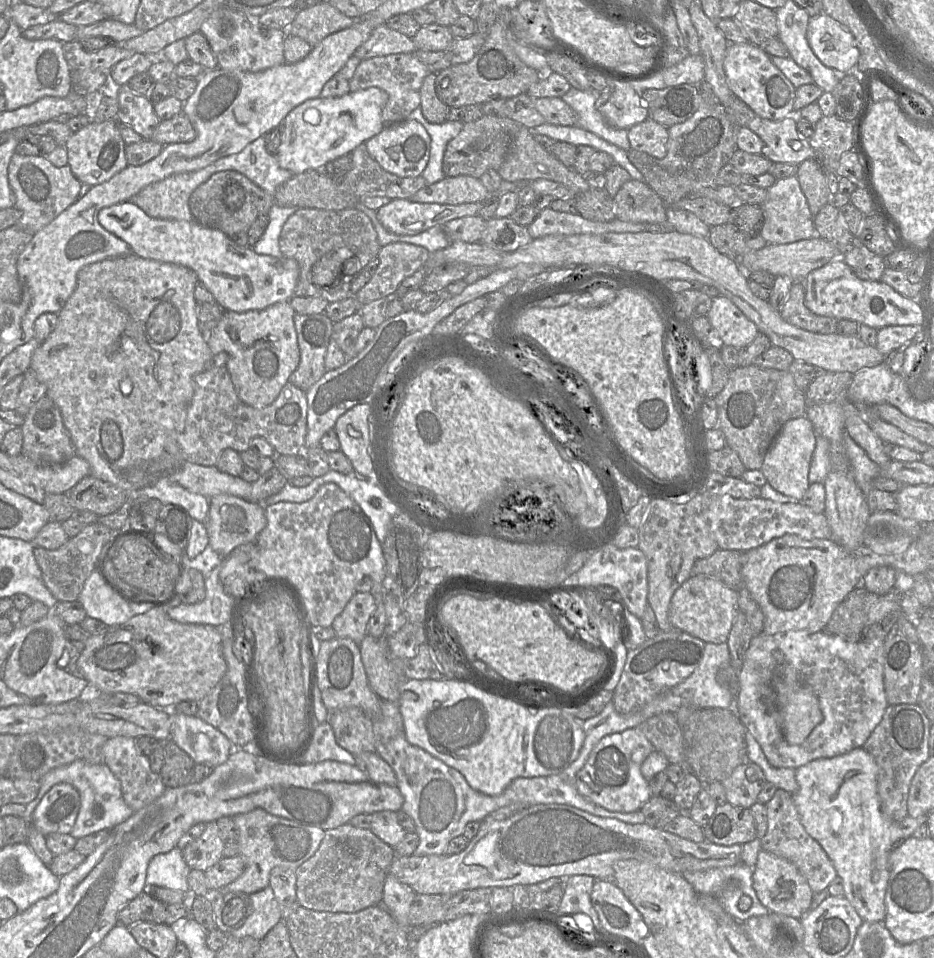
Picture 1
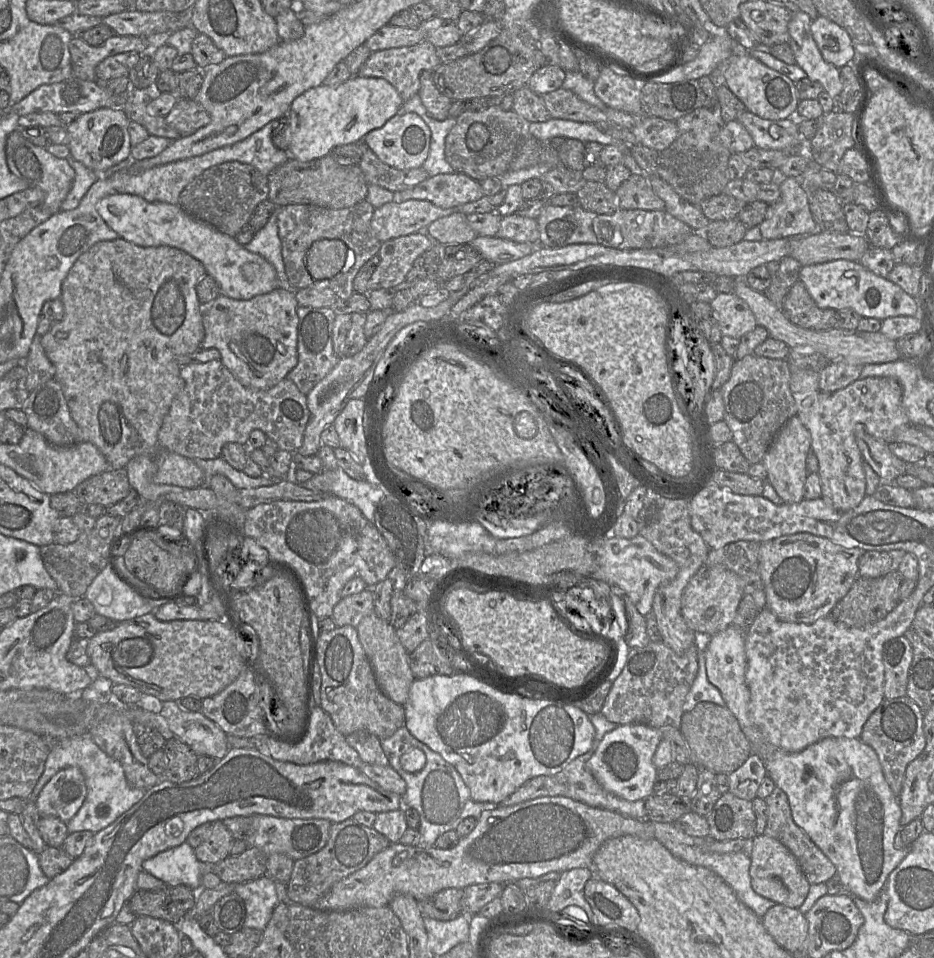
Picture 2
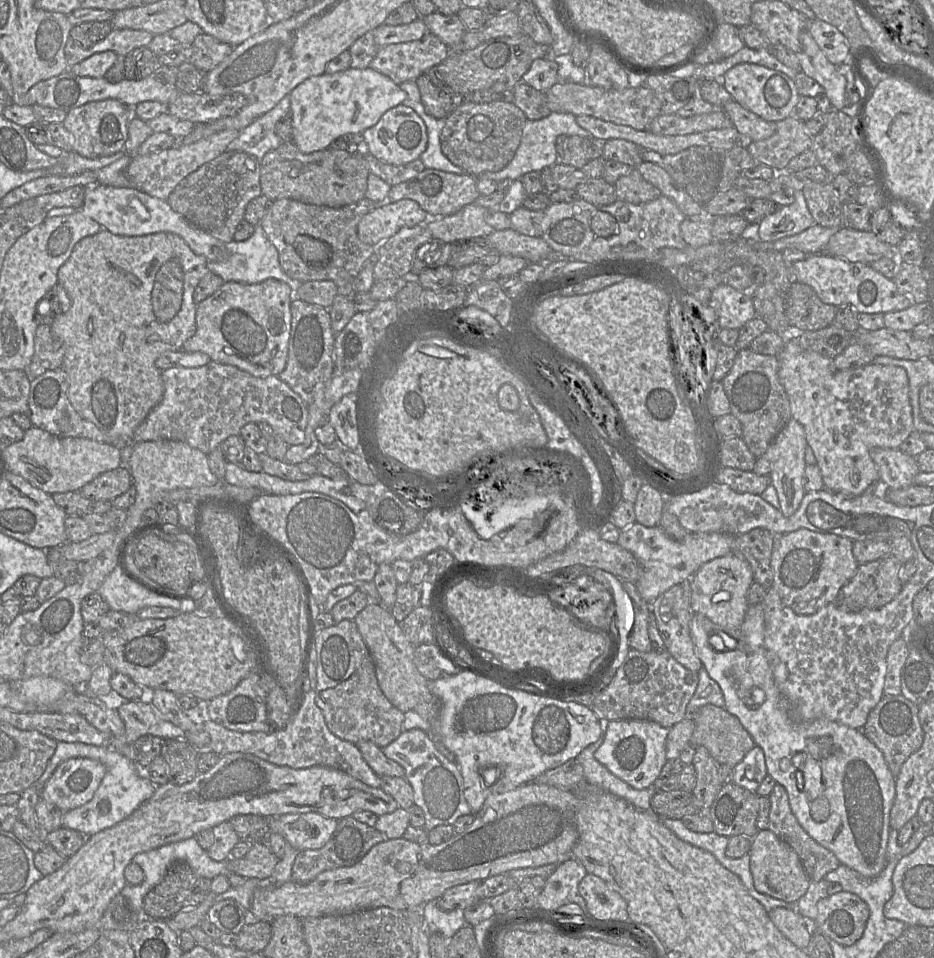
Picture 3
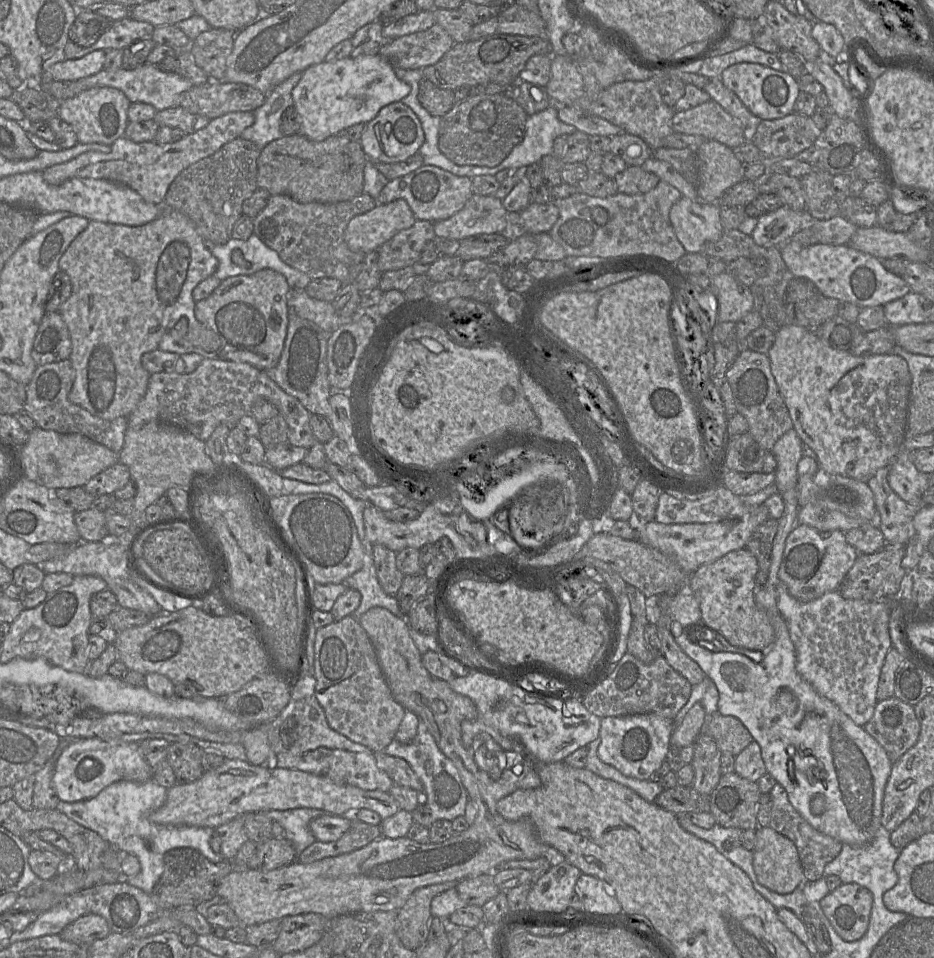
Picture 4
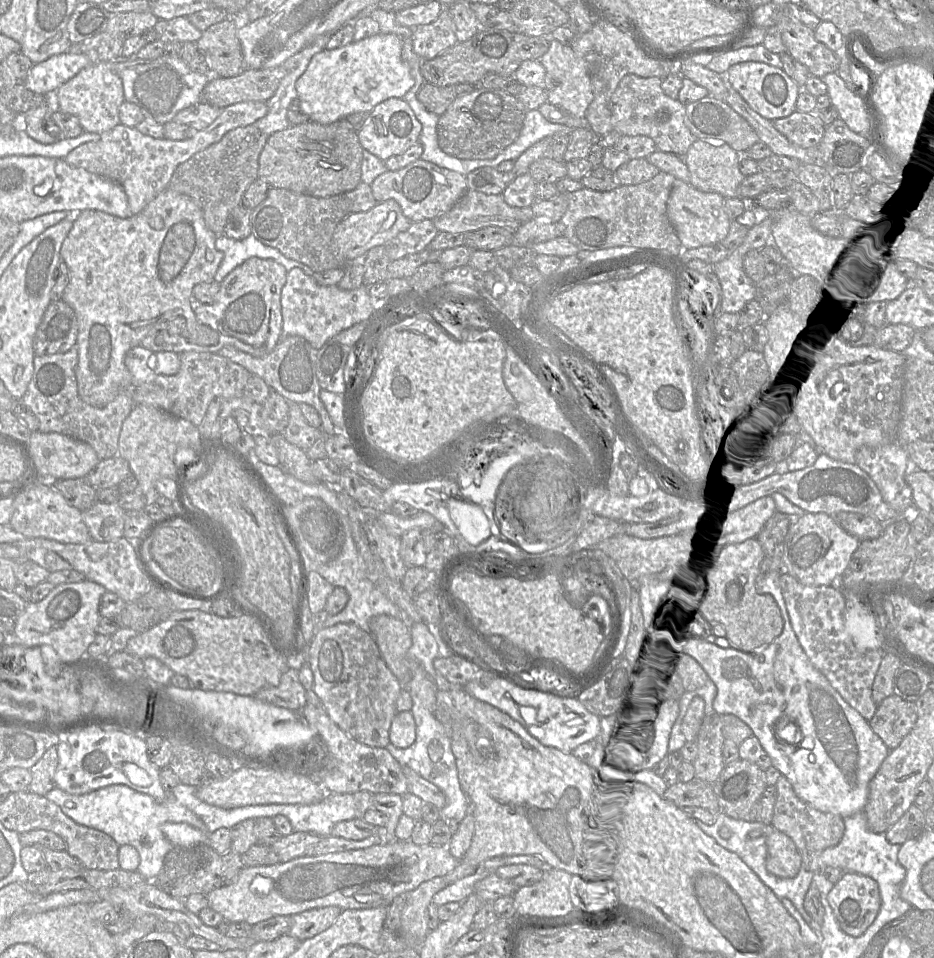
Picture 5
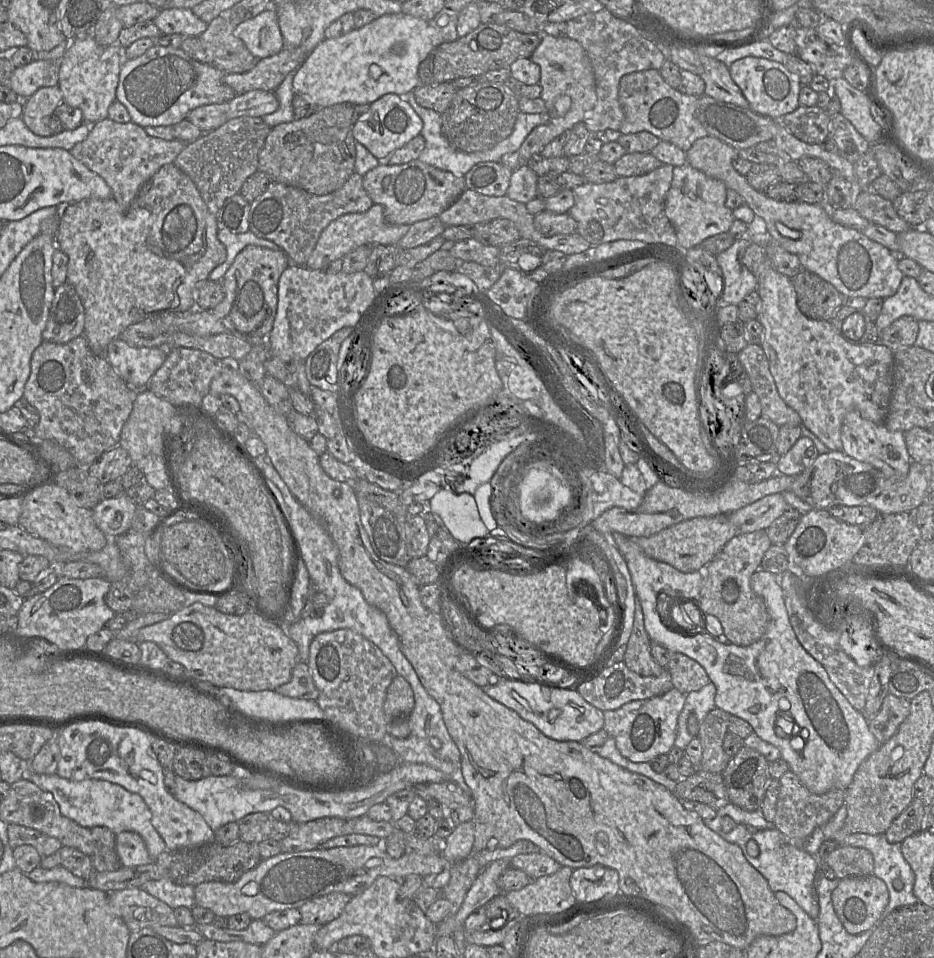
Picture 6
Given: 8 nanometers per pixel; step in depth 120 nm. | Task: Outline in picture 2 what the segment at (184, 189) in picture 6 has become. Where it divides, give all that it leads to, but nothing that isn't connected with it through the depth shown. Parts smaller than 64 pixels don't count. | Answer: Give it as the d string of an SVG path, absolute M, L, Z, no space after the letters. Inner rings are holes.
M118 237L115 240L99 241L81 254L62 283L60 298L64 306L63 319L42 336L41 344L46 356L55 366L54 379L62 388L71 416L83 435L83 441L91 442L99 449L108 461L110 469L125 468L128 462L138 455L146 454L156 458L164 451L159 445L158 433L173 400L185 386L180 375L179 357L190 356L201 349L205 335L202 318L203 305L196 293L197 282L204 275L206 271L202 263L180 249L170 246L141 247Z

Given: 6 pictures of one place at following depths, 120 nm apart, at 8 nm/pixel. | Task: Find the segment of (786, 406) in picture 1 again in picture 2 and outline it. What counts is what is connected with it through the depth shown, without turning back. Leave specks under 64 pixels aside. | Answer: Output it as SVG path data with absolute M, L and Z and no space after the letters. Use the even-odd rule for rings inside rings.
M751 354L734 362L728 381L720 389L725 406L724 421L732 432L732 441L750 465L763 460L779 430L788 419L797 415L790 378L787 359L770 359Z

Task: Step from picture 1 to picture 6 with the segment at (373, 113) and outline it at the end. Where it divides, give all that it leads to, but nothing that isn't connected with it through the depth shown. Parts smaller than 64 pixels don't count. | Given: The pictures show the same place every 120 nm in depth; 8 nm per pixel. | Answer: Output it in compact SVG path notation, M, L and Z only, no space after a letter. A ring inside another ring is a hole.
M403 13L385 14L347 34L323 39L297 68L293 78L293 90L295 94L302 95L319 108L343 102L353 105L371 104L388 93L405 96L420 85L419 64L443 42L440 32L427 21Z

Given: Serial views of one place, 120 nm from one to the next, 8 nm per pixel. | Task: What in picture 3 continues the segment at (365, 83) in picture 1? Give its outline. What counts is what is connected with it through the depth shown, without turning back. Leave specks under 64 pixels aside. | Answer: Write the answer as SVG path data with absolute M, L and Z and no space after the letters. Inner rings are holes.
M428 32L410 42L381 47L369 68L389 77L395 84L415 81L421 74L449 56L449 47Z

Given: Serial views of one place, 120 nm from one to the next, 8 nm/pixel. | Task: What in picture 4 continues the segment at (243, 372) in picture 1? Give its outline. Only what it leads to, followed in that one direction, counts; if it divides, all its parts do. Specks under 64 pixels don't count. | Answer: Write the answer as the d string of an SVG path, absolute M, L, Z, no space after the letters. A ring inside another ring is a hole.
M262 269L251 275L238 275L223 281L206 299L195 303L197 320L220 338L220 348L214 352L193 345L177 330L166 333L158 349L164 352L195 353L208 359L248 363L258 369L274 367L282 354L288 329L288 292L286 278L273 269Z

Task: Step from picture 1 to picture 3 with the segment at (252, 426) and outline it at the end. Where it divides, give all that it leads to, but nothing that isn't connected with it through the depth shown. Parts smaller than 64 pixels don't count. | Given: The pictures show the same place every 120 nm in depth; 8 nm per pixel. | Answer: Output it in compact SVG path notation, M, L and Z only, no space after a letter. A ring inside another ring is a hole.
M210 361L195 367L173 367L161 373L164 382L164 395L161 402L154 407L146 419L134 431L132 442L172 440L188 444L209 455L230 436L240 435L243 426L248 423L266 422L286 443L302 444L308 424L308 406L288 384L278 376L255 377L235 366Z

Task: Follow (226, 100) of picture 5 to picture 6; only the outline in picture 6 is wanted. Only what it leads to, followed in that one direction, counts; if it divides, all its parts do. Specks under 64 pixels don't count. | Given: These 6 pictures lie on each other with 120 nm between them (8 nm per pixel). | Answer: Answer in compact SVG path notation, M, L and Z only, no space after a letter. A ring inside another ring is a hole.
M283 48L278 53L258 60L257 64L244 73L225 73L224 81L237 95L247 93L252 90L275 91L282 83L286 75L297 69L305 60L305 55L301 50Z

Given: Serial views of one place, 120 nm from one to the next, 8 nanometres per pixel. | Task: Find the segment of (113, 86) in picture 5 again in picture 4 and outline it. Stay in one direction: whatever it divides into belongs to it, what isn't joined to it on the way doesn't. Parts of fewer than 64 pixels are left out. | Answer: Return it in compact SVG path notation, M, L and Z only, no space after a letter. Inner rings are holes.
M95 87L61 101L58 116L73 127L79 143L100 143L111 146L125 134L129 123L128 109L130 104L131 102L119 89Z

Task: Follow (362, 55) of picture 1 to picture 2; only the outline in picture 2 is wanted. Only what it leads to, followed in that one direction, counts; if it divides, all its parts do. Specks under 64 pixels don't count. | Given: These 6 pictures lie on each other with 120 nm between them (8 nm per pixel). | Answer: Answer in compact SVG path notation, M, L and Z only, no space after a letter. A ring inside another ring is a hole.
M385 25L365 42L371 52L413 46L422 42L423 33L419 28L403 28Z

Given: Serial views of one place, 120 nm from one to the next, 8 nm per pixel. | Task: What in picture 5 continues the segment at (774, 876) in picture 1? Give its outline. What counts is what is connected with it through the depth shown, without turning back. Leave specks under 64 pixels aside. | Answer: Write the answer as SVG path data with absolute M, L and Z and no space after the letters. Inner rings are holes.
M776 828L767 833L766 869L779 878L793 878L802 868L801 855L793 840Z

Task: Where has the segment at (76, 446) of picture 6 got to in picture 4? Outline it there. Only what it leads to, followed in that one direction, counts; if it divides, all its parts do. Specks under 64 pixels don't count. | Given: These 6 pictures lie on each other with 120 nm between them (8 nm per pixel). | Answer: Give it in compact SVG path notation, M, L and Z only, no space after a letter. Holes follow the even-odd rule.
M68 359L37 366L27 385L24 410L34 419L36 426L63 434L79 433L119 454L124 445L128 417L105 420L90 414L70 402L68 395L74 381L74 371Z

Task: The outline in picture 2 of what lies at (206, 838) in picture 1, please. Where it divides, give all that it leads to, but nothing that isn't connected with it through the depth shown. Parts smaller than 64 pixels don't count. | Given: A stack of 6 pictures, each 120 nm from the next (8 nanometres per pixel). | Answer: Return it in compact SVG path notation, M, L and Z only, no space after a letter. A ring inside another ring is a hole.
M223 821L208 823L212 823L210 834L202 844L194 848L194 852L199 861L207 865L216 865L230 855L234 838Z

